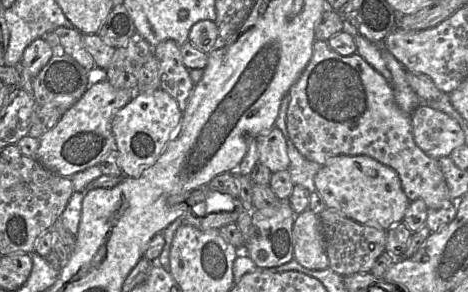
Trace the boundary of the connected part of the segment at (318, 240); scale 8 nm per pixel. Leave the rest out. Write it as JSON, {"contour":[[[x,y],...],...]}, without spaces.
{"contour":[[[307,209],[297,215],[293,225],[293,235],[294,258],[298,263],[312,270],[328,268],[329,260],[317,214]]]}

